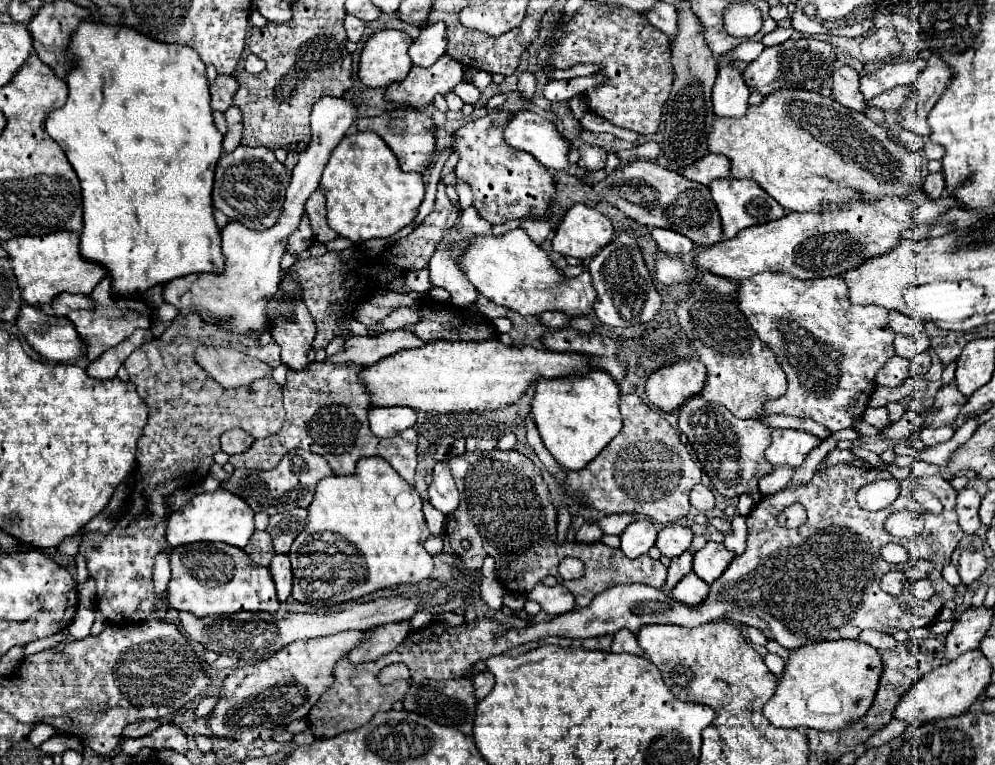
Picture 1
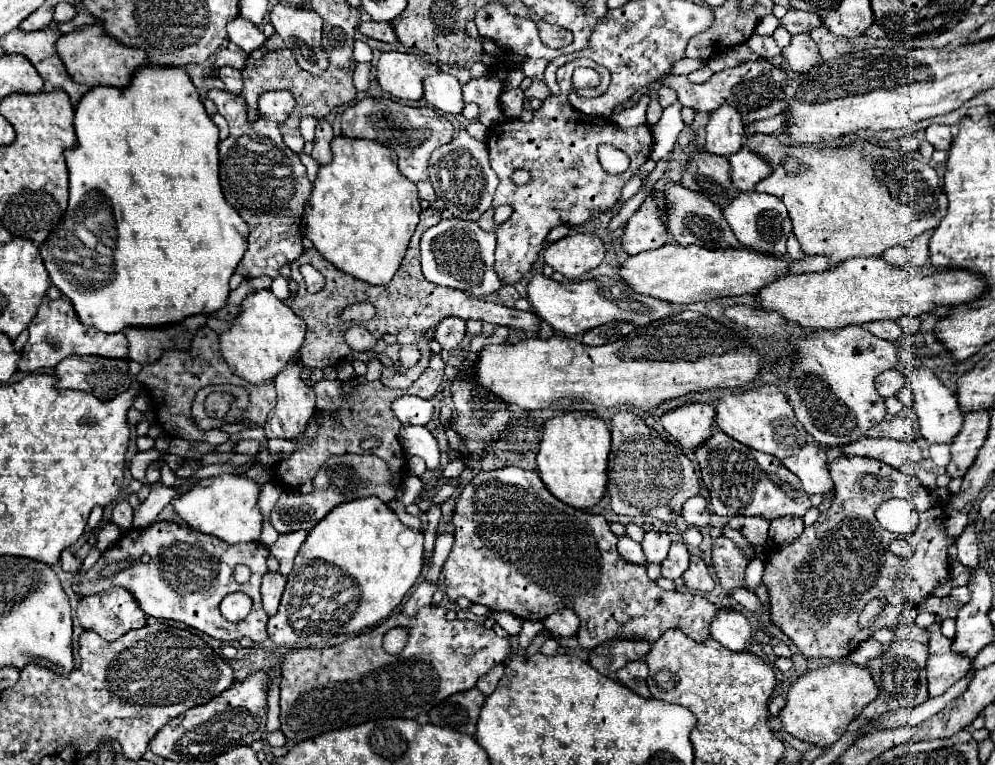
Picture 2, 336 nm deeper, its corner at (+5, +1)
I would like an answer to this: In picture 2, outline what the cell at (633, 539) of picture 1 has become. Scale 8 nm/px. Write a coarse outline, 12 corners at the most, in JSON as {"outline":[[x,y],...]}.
{"outline":[[647,531],[641,547],[647,563],[667,557],[667,533]]}

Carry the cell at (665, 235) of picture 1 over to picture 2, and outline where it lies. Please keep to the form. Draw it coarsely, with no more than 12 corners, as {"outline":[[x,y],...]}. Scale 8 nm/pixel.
{"outline":[[647,193],[623,231],[629,255],[669,241],[657,197]]}

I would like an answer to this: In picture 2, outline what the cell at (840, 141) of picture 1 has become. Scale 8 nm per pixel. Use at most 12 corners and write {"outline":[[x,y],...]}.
{"outline":[[753,133],[807,255],[881,255],[947,213],[937,171]]}

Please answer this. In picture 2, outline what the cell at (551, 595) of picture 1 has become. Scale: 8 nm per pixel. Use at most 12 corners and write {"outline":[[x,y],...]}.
{"outline":[[559,609],[543,621],[549,633],[571,637],[579,629],[573,609]]}

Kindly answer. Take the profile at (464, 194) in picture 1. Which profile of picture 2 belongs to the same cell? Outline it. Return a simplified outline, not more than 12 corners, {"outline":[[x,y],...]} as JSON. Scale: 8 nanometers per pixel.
{"outline":[[465,129],[431,155],[431,183],[455,217],[477,221],[499,179]]}

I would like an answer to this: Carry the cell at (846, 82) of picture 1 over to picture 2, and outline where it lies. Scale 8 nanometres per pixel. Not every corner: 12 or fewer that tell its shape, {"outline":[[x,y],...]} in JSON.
{"outline":[[795,35],[783,49],[787,67],[807,73],[821,65],[817,45],[809,35]]}

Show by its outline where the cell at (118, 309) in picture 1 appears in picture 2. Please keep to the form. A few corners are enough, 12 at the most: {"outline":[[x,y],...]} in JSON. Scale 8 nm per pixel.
{"outline":[[45,299],[21,371],[67,355],[127,357],[123,333],[81,325],[71,301]]}

